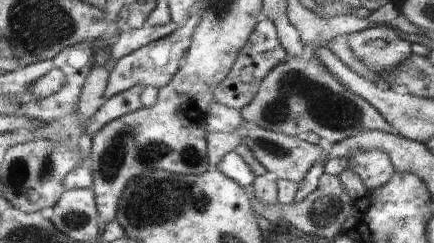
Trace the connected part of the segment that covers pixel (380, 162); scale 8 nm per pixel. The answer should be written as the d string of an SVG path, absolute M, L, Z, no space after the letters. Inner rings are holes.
M361 149L349 157L325 160L324 169L333 176L340 176L345 171L356 172L368 187L368 191L383 187L395 172L390 156L381 151Z

